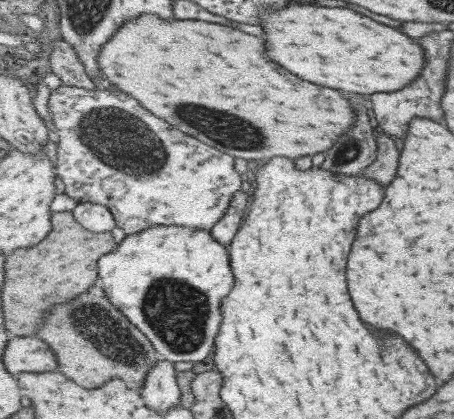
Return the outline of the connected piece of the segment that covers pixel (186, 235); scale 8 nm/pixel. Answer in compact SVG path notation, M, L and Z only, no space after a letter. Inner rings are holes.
M155 226L126 236L112 253L99 262L100 278L111 302L156 346L164 360L171 362L205 362L216 348L223 312L221 302L233 290L236 275L232 256L224 243L217 242L209 230L189 226Z

